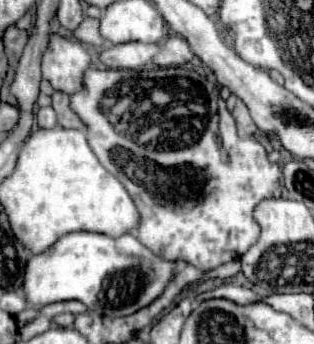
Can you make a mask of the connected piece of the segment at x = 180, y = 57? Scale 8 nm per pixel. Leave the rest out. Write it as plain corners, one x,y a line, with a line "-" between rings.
173,35
163,43
163,49
153,59
153,63
159,67
179,67
183,63
189,63
191,59
193,59
193,51
191,51
189,43
183,37

